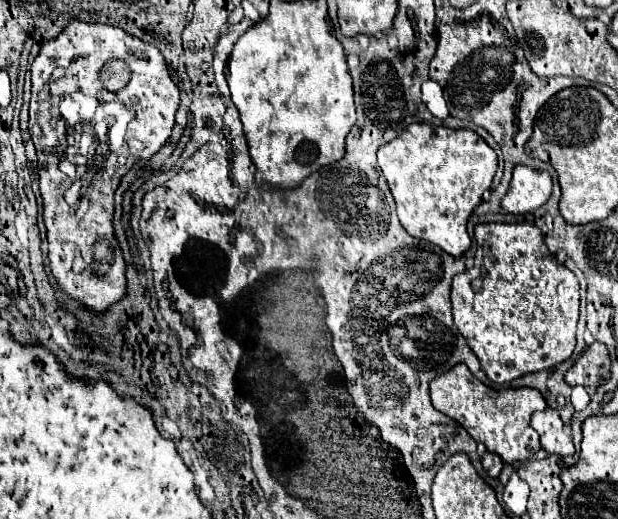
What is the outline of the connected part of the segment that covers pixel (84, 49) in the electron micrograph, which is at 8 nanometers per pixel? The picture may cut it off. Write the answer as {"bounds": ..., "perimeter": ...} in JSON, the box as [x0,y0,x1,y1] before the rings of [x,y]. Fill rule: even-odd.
{"bounds":[29,20,180,316],"perimeter":[[[72,20],[58,38],[46,42],[30,69],[29,132],[38,156],[39,190],[44,200],[50,270],[66,296],[88,308],[92,314],[102,316],[126,294],[126,262],[112,230],[112,196],[120,178],[138,160],[148,160],[156,154],[170,138],[174,114],[180,102],[178,86],[172,82],[166,62],[156,46],[144,44],[122,28],[80,20]],[[79,90],[92,94],[94,98],[110,94],[110,98],[114,96],[115,100],[115,143],[109,143],[110,151],[86,192],[88,210],[82,218],[76,218],[74,210],[64,200],[64,190],[70,188],[70,178],[58,170],[58,154],[52,146],[59,143],[59,132],[70,131],[59,113],[60,96]]]}

